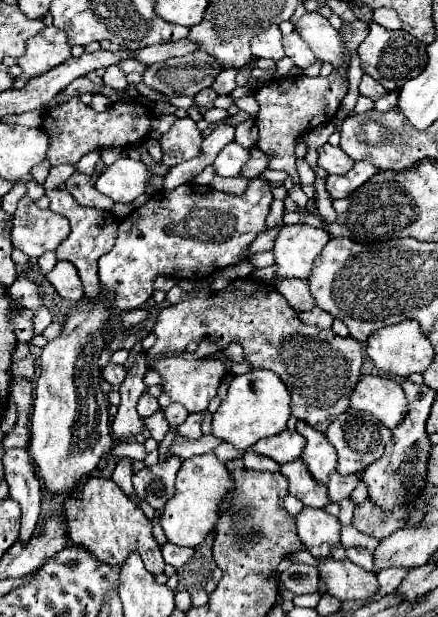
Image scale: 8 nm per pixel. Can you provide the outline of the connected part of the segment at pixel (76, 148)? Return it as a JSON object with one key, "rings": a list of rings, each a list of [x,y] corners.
{"rings":[[[73,96],[67,102],[49,108],[43,114],[41,126],[47,132],[47,136],[51,138],[51,148],[47,152],[51,166],[77,164],[81,160],[81,156],[85,156],[91,150],[103,150],[103,148],[113,148],[113,146],[115,148],[133,146],[153,132],[151,116],[145,114],[145,106],[139,102],[119,100],[105,112],[97,114],[93,108],[85,106],[79,100],[79,96]]]}

